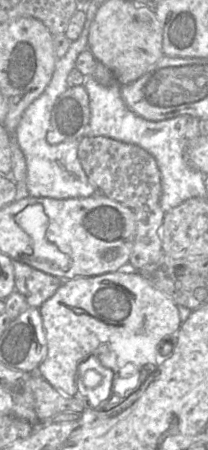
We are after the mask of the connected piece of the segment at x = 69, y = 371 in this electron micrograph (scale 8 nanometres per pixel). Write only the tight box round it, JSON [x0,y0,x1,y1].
[37,272,182,412]

